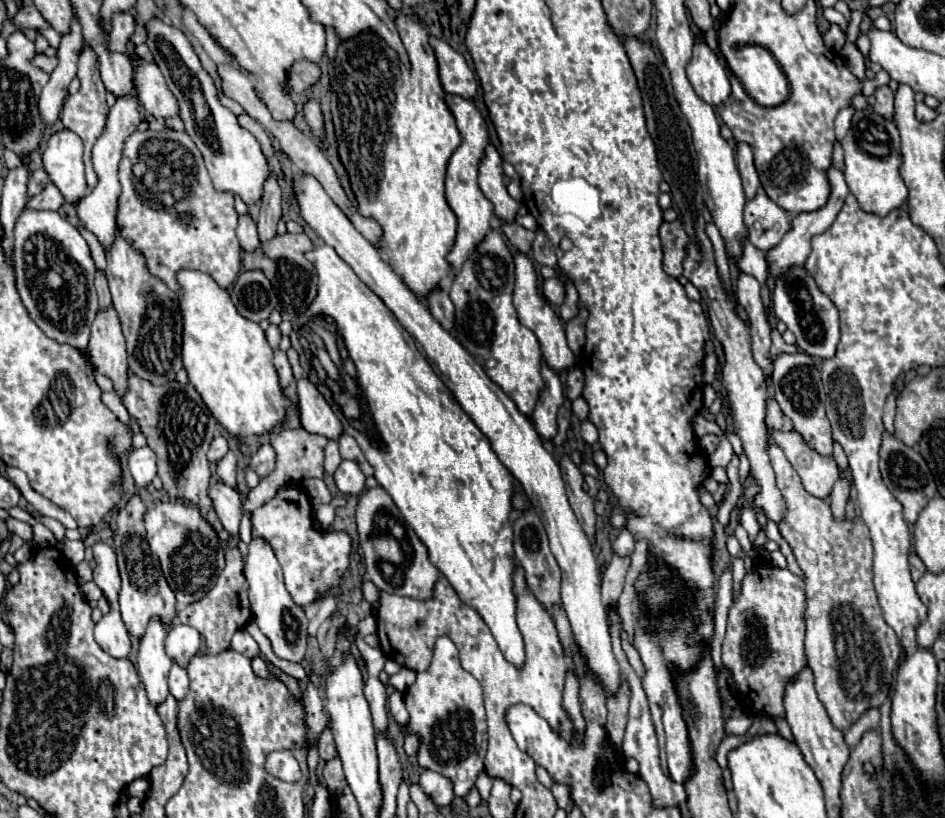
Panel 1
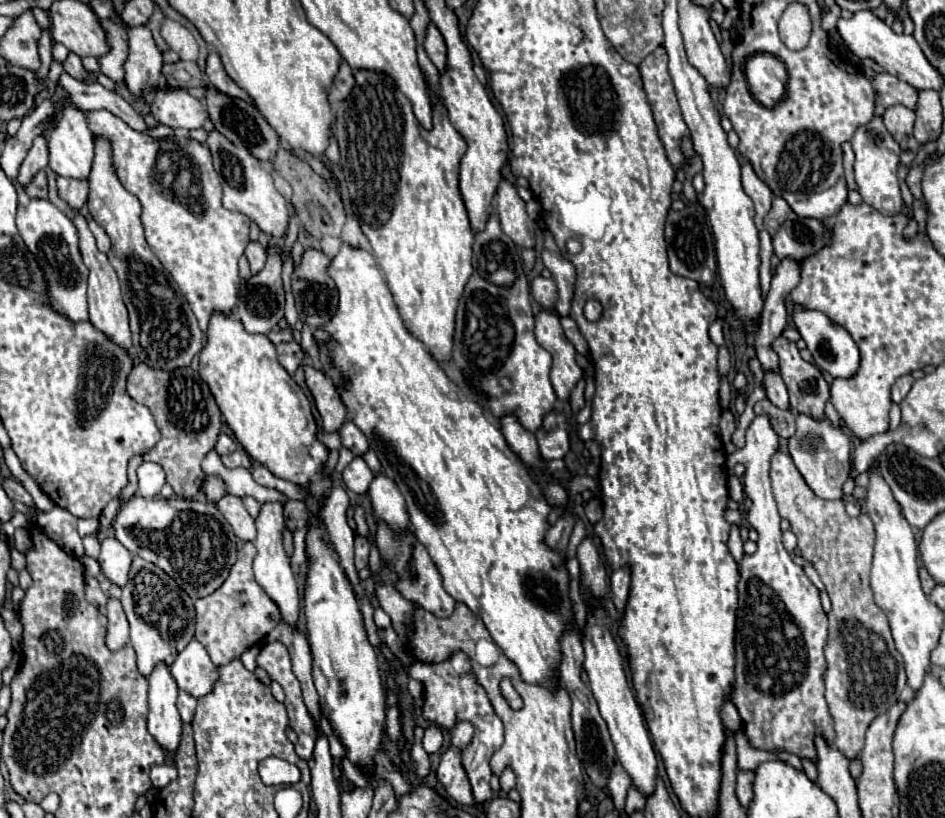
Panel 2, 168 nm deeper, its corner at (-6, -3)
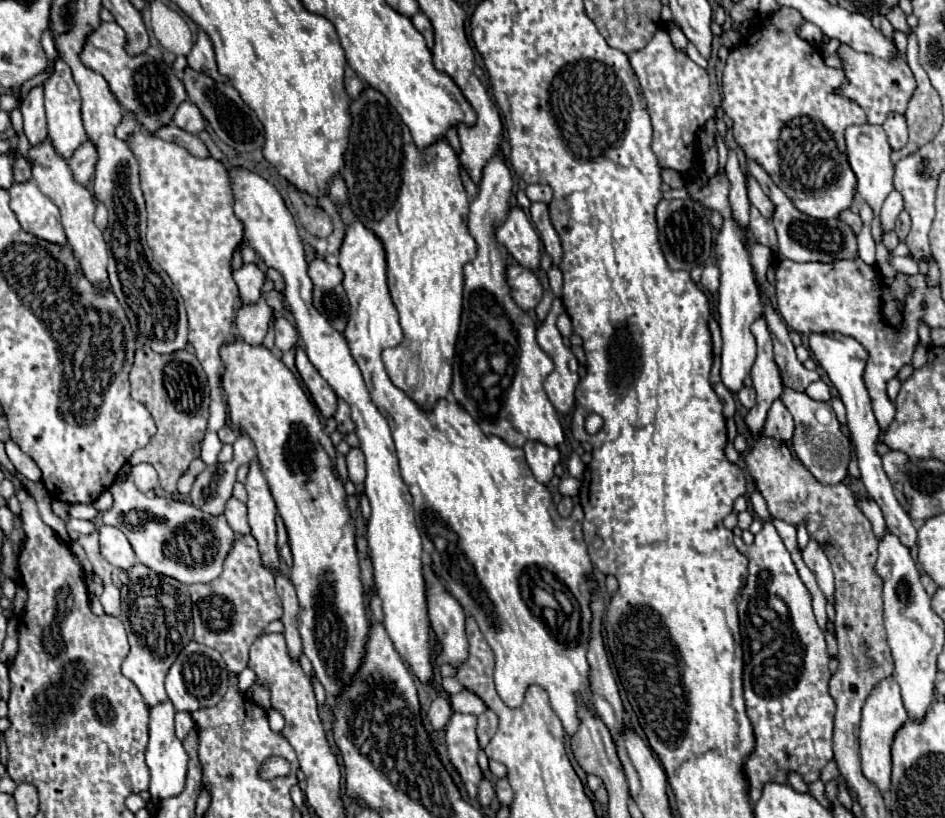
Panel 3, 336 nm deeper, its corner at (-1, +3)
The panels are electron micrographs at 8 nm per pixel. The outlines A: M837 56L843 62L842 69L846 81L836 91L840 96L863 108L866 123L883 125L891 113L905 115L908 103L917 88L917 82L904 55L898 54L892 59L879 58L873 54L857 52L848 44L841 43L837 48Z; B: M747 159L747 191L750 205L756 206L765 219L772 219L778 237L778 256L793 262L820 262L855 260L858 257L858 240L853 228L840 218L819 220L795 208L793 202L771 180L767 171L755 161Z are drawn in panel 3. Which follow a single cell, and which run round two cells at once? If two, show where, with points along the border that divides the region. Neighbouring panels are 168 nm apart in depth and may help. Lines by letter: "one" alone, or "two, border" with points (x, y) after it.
A: one
B: two, border (747, 176), (751, 176), (770, 199), (773, 205), (772, 218)

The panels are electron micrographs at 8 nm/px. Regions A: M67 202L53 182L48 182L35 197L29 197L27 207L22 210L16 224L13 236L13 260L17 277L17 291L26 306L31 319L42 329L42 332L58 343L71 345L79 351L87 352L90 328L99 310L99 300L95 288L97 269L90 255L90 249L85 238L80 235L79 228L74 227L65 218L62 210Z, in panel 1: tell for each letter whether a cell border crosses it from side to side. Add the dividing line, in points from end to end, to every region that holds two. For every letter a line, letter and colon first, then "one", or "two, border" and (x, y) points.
A: two, border (27, 207), (44, 209), (61, 211)

